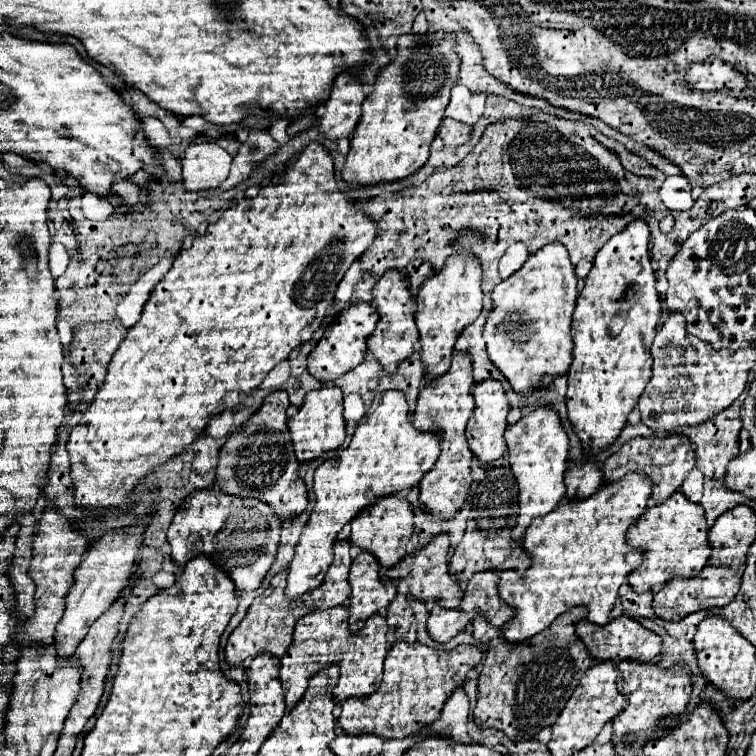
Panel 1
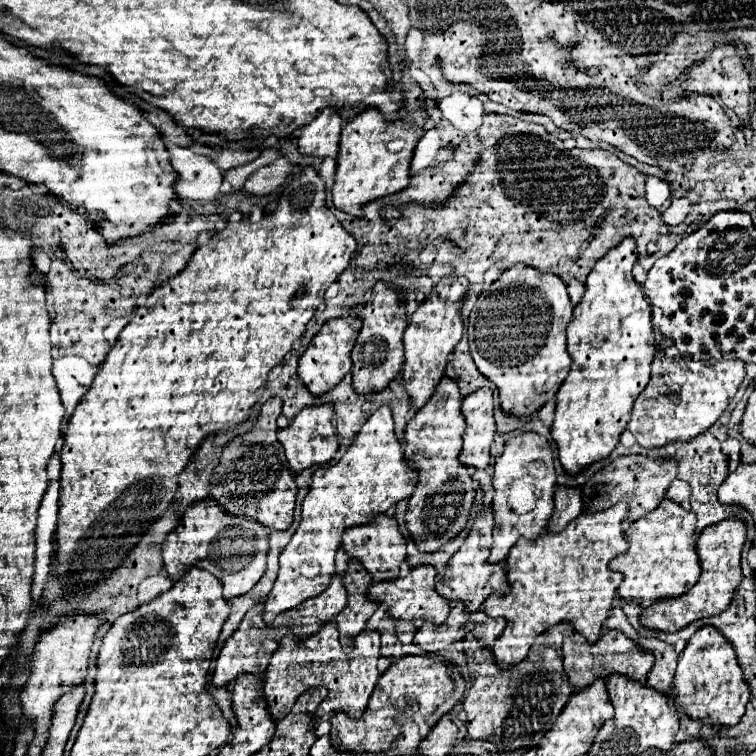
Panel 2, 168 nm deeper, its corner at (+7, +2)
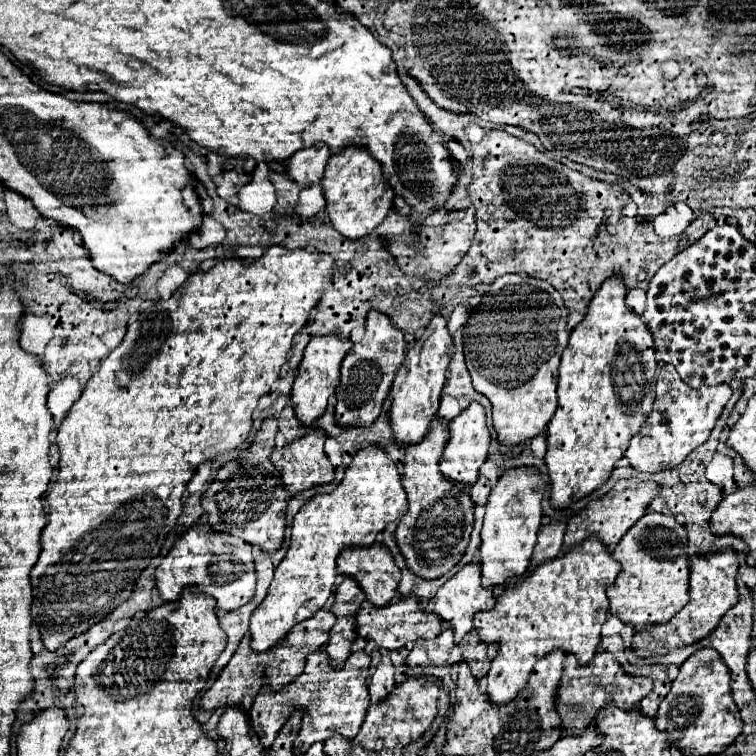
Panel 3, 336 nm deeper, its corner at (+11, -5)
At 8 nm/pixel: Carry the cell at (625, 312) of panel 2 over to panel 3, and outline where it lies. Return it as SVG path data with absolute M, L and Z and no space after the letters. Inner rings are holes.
M610 275L592 297L584 319L572 329L568 345L562 353L562 363L558 369L558 407L552 421L548 423L548 451L544 457L552 481L550 501L554 507L568 507L576 499L600 487L610 477L614 463L628 449L632 435L640 431L640 425L652 411L654 379L658 367L654 359L654 341L642 317L626 307L626 291L628 289L622 281L622 275Z

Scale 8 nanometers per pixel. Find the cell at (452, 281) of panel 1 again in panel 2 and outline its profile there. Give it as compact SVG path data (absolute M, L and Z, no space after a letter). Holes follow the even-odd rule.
M464 276L456 278L444 278L434 292L430 294L428 300L424 300L418 310L412 314L412 320L404 332L404 352L406 352L406 362L402 366L402 382L404 390L408 392L410 406L414 410L420 410L424 406L438 382L444 376L444 368L448 364L448 356L454 352L454 346L462 338L464 322L460 316L460 302L464 300L468 292L468 280Z

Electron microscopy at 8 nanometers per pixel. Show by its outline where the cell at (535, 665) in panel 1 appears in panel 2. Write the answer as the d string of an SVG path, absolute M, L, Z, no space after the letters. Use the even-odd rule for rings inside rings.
M558 624L550 628L536 638L528 658L516 664L516 668L508 670L500 670L492 652L484 652L474 646L474 638L468 634L464 640L464 654L472 682L464 698L464 710L468 714L466 738L488 740L496 744L498 752L536 748L544 738L544 732L552 728L558 714L572 696L568 676L562 670L562 640L572 632L572 624Z

